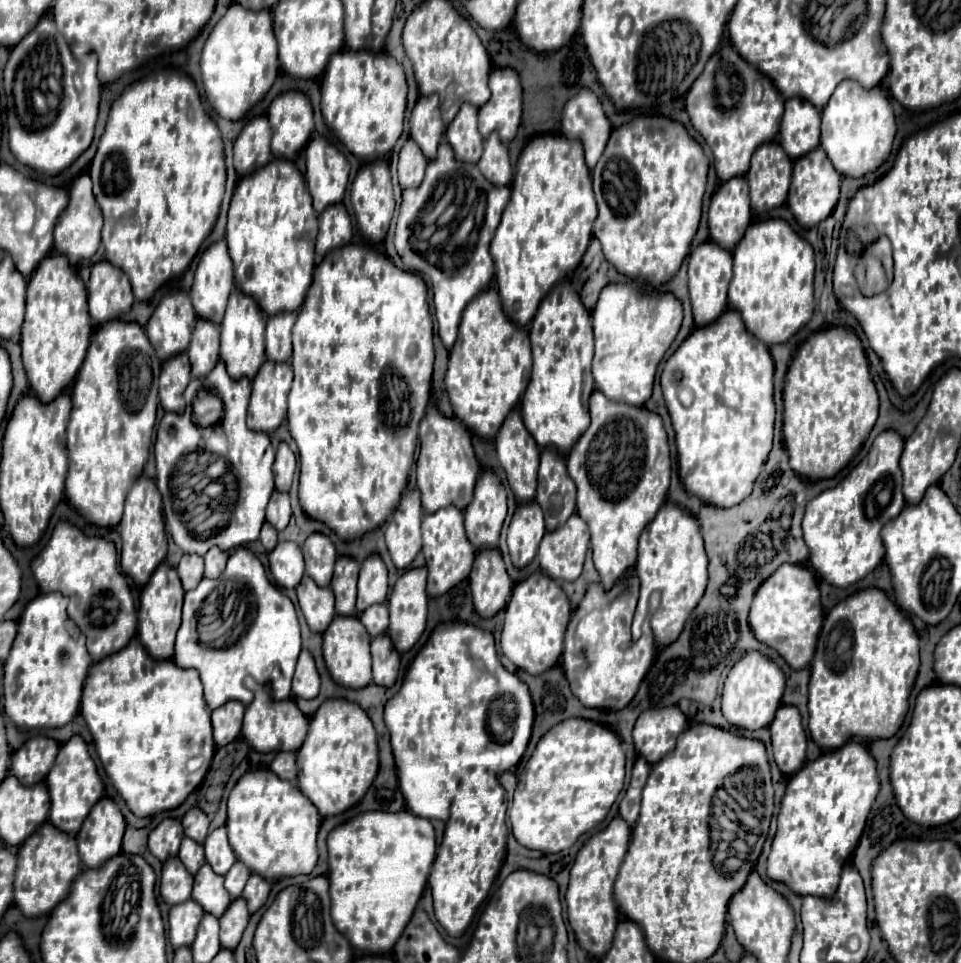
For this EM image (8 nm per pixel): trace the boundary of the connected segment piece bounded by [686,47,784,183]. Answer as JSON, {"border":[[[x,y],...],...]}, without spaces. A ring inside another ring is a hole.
{"border":[[[732,47],[718,49],[718,53],[714,53],[714,57],[706,63],[704,71],[686,95],[686,111],[690,115],[692,127],[712,149],[716,175],[722,183],[730,181],[732,177],[744,177],[746,169],[750,169],[750,157],[754,149],[776,139],[782,119],[782,105],[784,99],[772,81],[748,65]],[[756,81],[760,81],[764,87],[762,101],[758,103],[754,101]]]}

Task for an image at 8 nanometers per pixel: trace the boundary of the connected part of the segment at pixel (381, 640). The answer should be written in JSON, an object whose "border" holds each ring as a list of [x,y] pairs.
{"border":[[[380,635],[372,641],[372,675],[374,683],[382,687],[392,687],[400,669],[400,655],[394,649],[388,635]]]}

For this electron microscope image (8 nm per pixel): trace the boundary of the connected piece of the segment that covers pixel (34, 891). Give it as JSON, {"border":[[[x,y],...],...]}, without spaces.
{"border":[[[44,823],[34,837],[28,837],[18,849],[18,869],[14,881],[14,903],[24,913],[24,917],[48,915],[70,889],[70,881],[82,871],[82,861],[78,857],[78,847],[74,835],[58,831],[54,825]]]}

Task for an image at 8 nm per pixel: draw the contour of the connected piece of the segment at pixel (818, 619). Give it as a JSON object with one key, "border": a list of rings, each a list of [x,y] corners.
{"border":[[[782,565],[760,585],[750,609],[750,627],[754,637],[778,651],[778,655],[796,671],[812,663],[822,621],[824,611],[820,603],[818,579],[806,565]]]}

